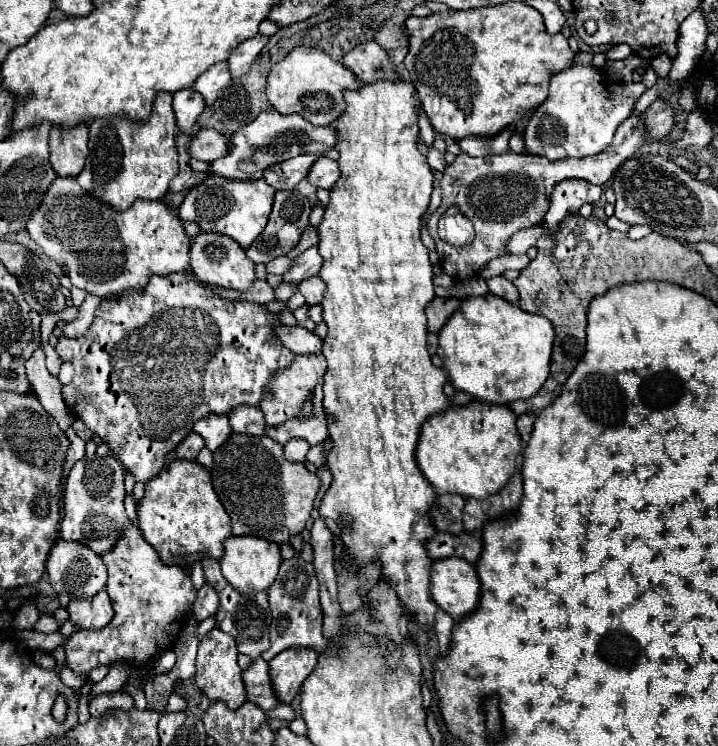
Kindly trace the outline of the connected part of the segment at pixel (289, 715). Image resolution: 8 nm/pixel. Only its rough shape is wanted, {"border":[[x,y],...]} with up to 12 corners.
{"border":[[278,705],[266,713],[268,719],[292,721],[294,709]]}

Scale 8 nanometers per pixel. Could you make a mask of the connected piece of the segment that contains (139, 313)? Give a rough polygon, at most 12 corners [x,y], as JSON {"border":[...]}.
{"border":[[190,269],[58,337],[66,407],[134,475],[294,353]]}

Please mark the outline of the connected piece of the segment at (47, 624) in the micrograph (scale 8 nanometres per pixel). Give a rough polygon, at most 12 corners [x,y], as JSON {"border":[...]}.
{"border":[[41,613],[34,629],[52,633],[60,623],[52,615]]}

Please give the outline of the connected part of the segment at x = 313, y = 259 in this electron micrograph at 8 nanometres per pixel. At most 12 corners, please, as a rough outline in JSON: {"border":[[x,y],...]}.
{"border":[[318,247],[306,249],[284,273],[284,283],[318,275],[322,257]]}

